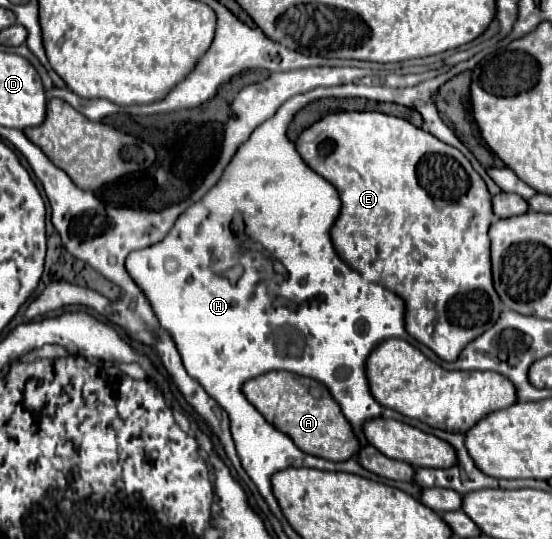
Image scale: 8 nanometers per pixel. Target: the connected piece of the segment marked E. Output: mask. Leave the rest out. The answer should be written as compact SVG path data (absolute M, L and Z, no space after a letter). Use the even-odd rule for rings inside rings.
M336 112L336 114L328 114L324 116L320 122L312 124L310 128L306 128L300 134L300 140L296 140L296 144L300 142L300 156L302 160L312 166L314 172L318 172L320 176L324 176L330 184L336 186L340 200L342 200L342 210L338 220L334 222L334 228L330 232L334 248L338 252L338 256L352 266L354 270L372 264L372 268L376 270L378 278L384 282L386 288L390 288L392 292L396 292L400 298L404 298L406 302L406 330L410 336L414 336L418 342L426 344L430 350L434 350L438 354L438 358L446 360L446 362L454 362L458 360L462 348L466 344L470 344L474 338L478 338L480 334L484 334L486 328L494 326L500 318L502 312L502 302L494 290L494 282L492 282L492 262L490 262L490 238L488 238L488 228L494 220L494 212L492 212L492 196L484 184L484 180L480 178L480 174L472 168L470 160L456 150L454 146L444 144L442 140L438 140L436 136L432 136L430 132L416 128L412 122L404 120L404 118L396 118L396 116L388 116L382 112Z

